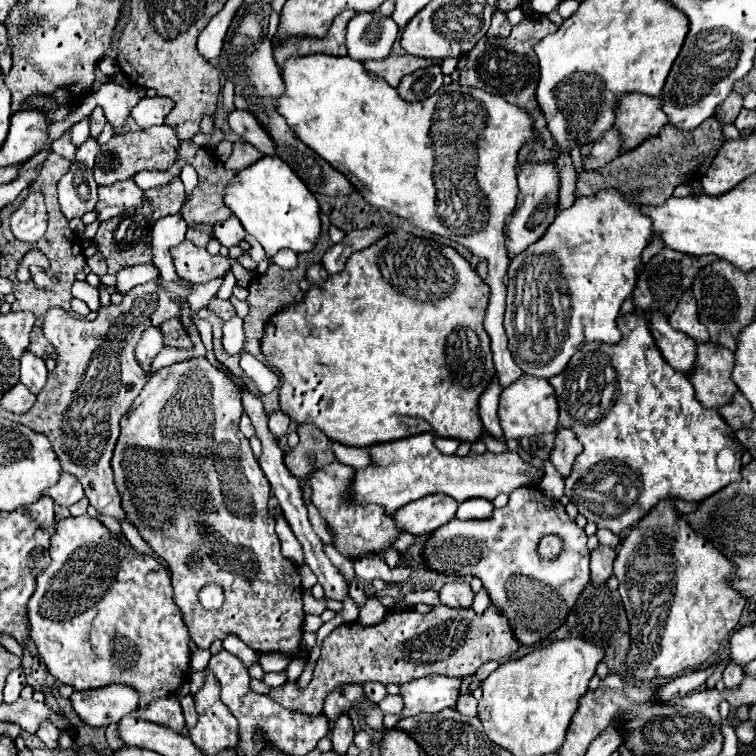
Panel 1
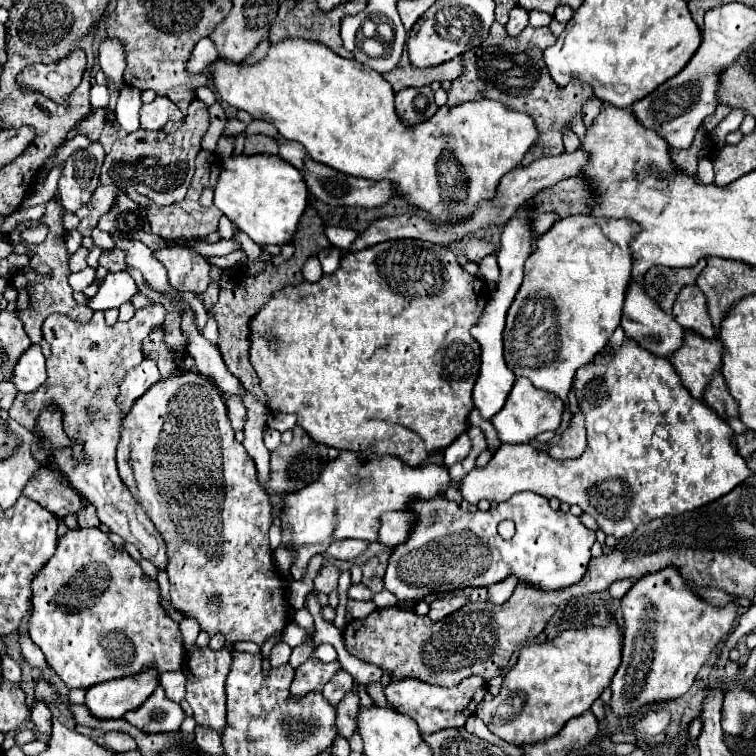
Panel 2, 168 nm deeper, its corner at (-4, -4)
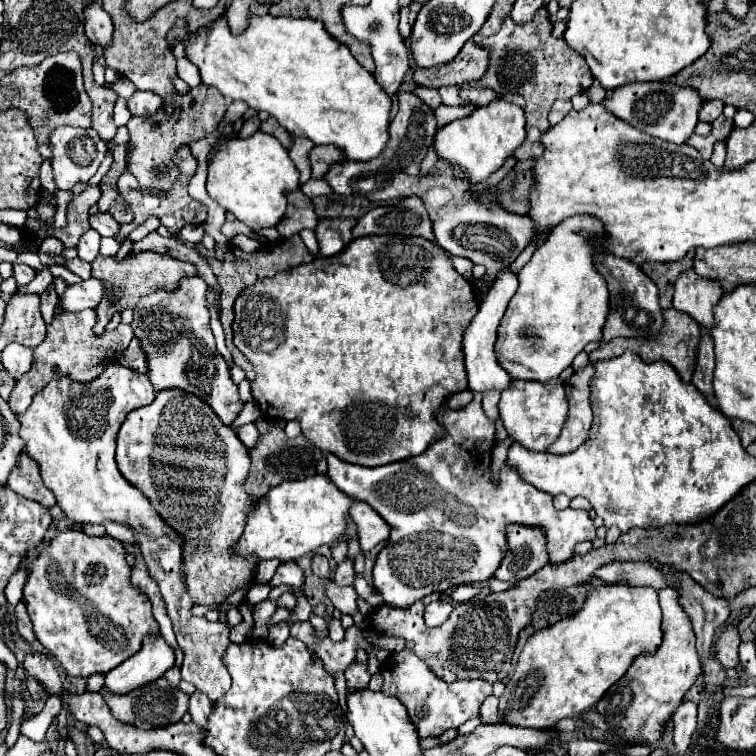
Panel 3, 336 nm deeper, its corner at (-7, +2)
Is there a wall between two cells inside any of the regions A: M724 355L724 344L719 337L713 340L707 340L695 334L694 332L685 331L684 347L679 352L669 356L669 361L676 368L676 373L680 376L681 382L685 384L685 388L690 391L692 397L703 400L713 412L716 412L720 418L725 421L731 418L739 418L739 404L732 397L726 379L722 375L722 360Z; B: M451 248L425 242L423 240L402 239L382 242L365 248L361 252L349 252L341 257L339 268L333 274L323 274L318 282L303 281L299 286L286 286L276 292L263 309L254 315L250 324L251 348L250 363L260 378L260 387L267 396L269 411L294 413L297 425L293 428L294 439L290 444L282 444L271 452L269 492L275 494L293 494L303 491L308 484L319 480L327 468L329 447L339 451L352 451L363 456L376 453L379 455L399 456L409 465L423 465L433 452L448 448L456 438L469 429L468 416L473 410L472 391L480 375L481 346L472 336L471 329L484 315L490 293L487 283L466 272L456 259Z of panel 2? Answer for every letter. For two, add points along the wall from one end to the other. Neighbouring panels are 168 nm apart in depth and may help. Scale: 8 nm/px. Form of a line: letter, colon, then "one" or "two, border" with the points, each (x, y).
A: two, border (720, 372), (718, 371), (711, 379), (702, 396), (703, 399)
B: two, border (297, 425), (315, 441), (329, 446)

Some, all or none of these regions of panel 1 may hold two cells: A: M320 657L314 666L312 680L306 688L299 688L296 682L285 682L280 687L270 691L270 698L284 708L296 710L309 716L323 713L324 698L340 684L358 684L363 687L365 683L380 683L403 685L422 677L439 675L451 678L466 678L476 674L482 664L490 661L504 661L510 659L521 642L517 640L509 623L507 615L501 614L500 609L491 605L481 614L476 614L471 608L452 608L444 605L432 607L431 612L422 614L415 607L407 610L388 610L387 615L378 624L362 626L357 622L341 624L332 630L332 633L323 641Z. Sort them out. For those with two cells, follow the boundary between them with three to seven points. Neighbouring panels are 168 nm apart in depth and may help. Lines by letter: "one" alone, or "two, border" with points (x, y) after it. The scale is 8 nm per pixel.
A: one

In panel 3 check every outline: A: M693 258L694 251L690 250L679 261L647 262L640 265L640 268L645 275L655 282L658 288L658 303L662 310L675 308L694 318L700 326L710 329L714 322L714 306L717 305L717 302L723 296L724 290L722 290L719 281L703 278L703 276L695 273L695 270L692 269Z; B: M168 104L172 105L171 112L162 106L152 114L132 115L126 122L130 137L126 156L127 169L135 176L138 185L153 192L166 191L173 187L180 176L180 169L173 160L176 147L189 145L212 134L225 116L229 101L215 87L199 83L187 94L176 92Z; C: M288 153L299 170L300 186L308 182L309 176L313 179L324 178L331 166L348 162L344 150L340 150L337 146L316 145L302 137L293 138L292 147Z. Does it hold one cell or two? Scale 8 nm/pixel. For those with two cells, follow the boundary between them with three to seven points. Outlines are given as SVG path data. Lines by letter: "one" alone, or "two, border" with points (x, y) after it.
A: two, border (691, 269), (685, 269), (674, 280), (671, 298), (672, 307)
B: one
C: two, border (315, 144), (308, 154), (310, 175)

